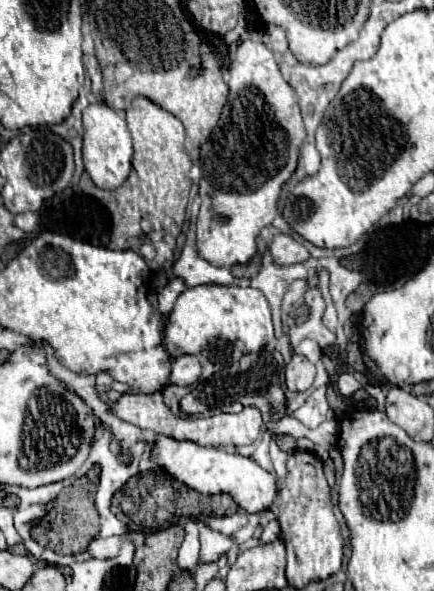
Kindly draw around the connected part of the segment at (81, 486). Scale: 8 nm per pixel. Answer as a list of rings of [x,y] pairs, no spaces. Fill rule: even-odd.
[[[88,470],[86,476],[78,478],[70,488],[64,490],[64,494],[60,498],[54,500],[54,508],[48,514],[48,518],[44,518],[42,522],[38,522],[32,528],[32,538],[40,546],[50,548],[56,554],[84,552],[88,548],[90,540],[96,538],[100,532],[100,522],[98,522],[100,518],[98,518],[98,512],[94,508],[96,488],[98,488],[98,474],[96,474],[96,470]]]

